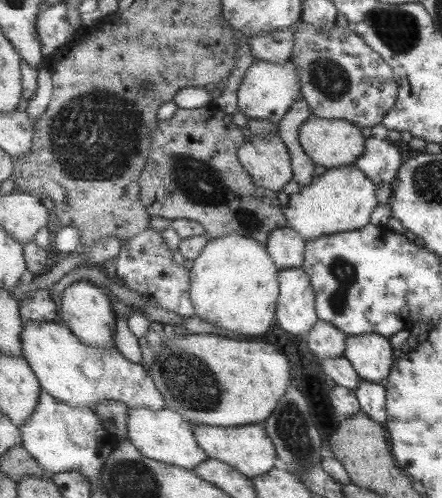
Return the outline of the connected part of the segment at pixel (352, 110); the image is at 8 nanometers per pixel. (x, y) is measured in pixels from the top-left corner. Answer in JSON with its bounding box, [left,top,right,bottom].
[292,23,400,128]

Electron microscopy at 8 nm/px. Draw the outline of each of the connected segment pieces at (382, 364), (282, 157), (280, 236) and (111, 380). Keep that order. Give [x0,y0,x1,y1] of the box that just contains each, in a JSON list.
[[345,332,395,383],[238,134,294,191],[266,226,306,269],[21,322,167,408]]

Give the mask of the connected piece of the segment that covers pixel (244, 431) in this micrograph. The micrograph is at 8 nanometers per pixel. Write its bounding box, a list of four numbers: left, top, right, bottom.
[193,424,278,479]

